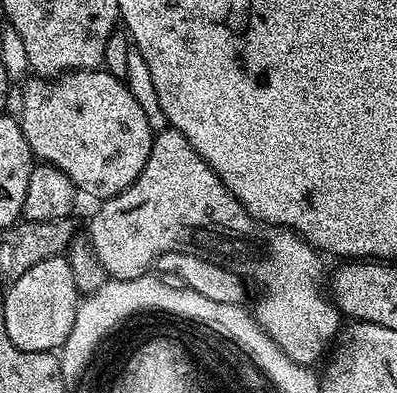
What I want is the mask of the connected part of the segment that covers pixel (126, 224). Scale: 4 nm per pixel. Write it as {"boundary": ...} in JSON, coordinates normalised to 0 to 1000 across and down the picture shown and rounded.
{"boundary":[[[423,328],[388,341],[380,399],[370,399],[360,440],[350,440],[350,450],[340,450],[335,468],[310,481],[310,491],[262,509],[247,527],[254,529],[237,542],[224,567],[219,606],[267,702],[348,710],[393,672],[411,644],[433,639],[534,659],[607,702],[610,712],[657,728],[657,753],[647,774],[632,781],[632,799],[683,858],[683,868],[693,868],[693,878],[703,878],[703,888],[746,924],[796,926],[796,913],[831,891],[861,840],[864,804],[846,776],[836,771],[824,781],[824,756],[804,761],[804,751],[824,751],[804,746],[824,740],[824,679],[819,690],[821,662],[811,641],[761,608],[746,588],[650,565],[627,547],[622,532],[612,532],[605,511],[562,471],[557,453],[526,427],[521,410],[511,410],[511,399],[481,379],[481,359],[471,359],[461,338]]]}

